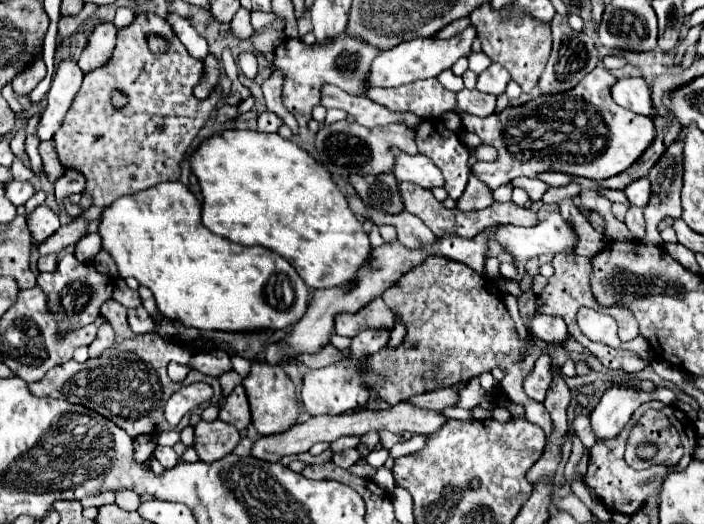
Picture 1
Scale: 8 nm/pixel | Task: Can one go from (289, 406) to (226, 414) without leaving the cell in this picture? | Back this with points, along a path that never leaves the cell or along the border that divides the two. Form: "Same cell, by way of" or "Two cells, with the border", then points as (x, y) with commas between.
Two cells, with the border (242, 385), (245, 388), (245, 393), (250, 405), (252, 423)

